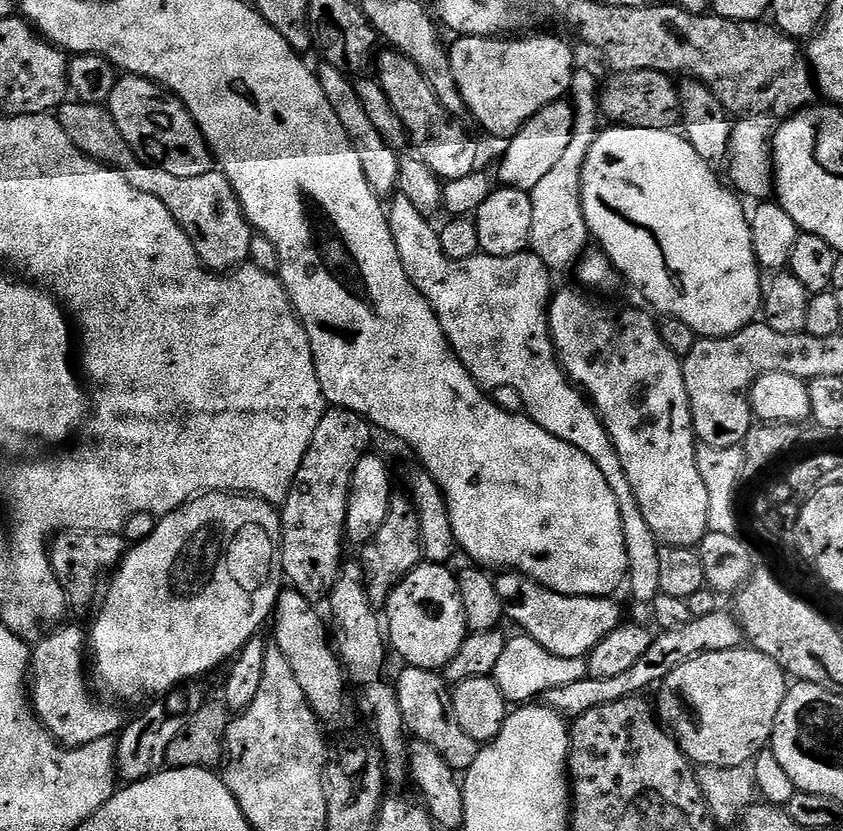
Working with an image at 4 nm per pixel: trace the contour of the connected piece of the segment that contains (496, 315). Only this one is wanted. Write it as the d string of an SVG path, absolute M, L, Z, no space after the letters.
M393 195L390 203L387 205L386 215L390 234L394 234L394 246L398 246L398 258L402 258L402 266L410 282L414 282L414 286L426 298L426 302L430 302L462 366L470 370L476 383L485 390L498 386L511 386L518 390L518 394L522 394L524 412L531 420L538 422L542 430L554 434L554 438L562 438L562 442L570 442L570 446L582 450L582 454L586 454L586 458L590 458L590 462L594 462L594 466L602 470L610 490L614 490L614 498L622 514L622 530L628 559L626 588L629 588L633 598L641 600L644 606L651 605L655 596L661 595L658 586L657 545L654 543L650 526L646 526L646 518L642 518L634 498L634 490L626 478L626 470L622 470L622 462L618 458L616 447L612 445L610 434L604 429L600 413L583 391L569 380L556 358L556 347L552 345L552 335L548 329L548 305L554 295L548 267L531 250L510 254L506 258L477 254L465 260L448 260L440 249L439 231L428 225L431 224L429 217L418 214L418 210L414 210L414 206L410 206L410 201L402 195Z

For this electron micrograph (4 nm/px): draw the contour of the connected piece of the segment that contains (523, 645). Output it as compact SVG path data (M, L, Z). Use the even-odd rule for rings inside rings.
M516 634L504 645L502 655L498 658L498 666L492 671L498 690L502 690L504 699L512 706L523 706L544 693L554 690L558 686L570 686L570 682L578 682L588 675L588 665L584 660L558 658L558 654L550 654L550 650L542 650L538 642L529 636Z

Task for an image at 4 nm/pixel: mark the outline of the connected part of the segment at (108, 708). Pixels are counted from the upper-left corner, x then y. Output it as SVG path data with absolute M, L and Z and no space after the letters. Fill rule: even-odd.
M67 624L40 637L31 649L30 701L37 719L44 725L49 735L63 748L76 748L107 736L115 737L123 729L126 715L124 716L123 710L120 709L123 707L112 702L105 702L94 691L89 673L88 676L84 673L84 660L86 664L85 629L80 629L76 624Z

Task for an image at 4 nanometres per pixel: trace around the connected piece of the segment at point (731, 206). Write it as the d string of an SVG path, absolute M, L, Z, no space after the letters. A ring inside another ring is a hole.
M608 126L603 130L596 133L596 140L590 146L590 150L586 154L586 162L582 166L580 171L580 190L581 190L581 204L582 210L585 214L585 222L588 227L591 239L593 241L600 243L598 245L599 251L608 257L609 262L615 268L616 272L619 273L621 277L624 276L653 304L651 307L655 309L657 313L663 314L665 316L673 316L674 318L682 318L682 322L686 322L686 326L690 326L690 330L694 330L697 337L700 338L719 338L722 336L733 336L738 334L743 330L743 328L753 323L761 315L762 312L762 284L760 286L760 276L762 277L762 269L760 264L756 260L756 255L754 254L754 242L752 241L752 235L750 234L750 226L748 225L749 213L744 212L744 208L740 203L742 203L741 197L737 195L735 191L723 179L721 181L718 177L712 173L713 165L709 161L702 159L696 151L692 148L691 144L684 139L683 135L677 134L676 136L672 133L672 130L665 130L662 128L626 128L623 126Z

